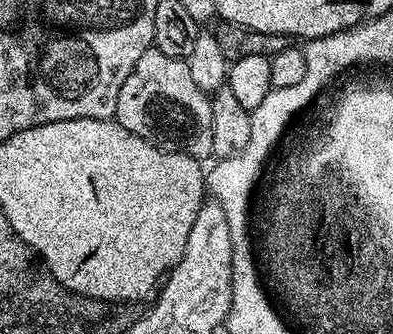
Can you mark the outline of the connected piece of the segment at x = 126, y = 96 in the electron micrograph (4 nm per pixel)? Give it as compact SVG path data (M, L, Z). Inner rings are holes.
M156 48L143 52L135 68L131 68L131 76L127 76L127 80L123 80L123 88L119 88L115 120L127 128L127 132L135 132L135 136L146 138L162 150L172 150L175 154L186 154L198 160L205 160L205 157L208 159L212 155L211 98L195 85L191 68L184 58L166 56Z

